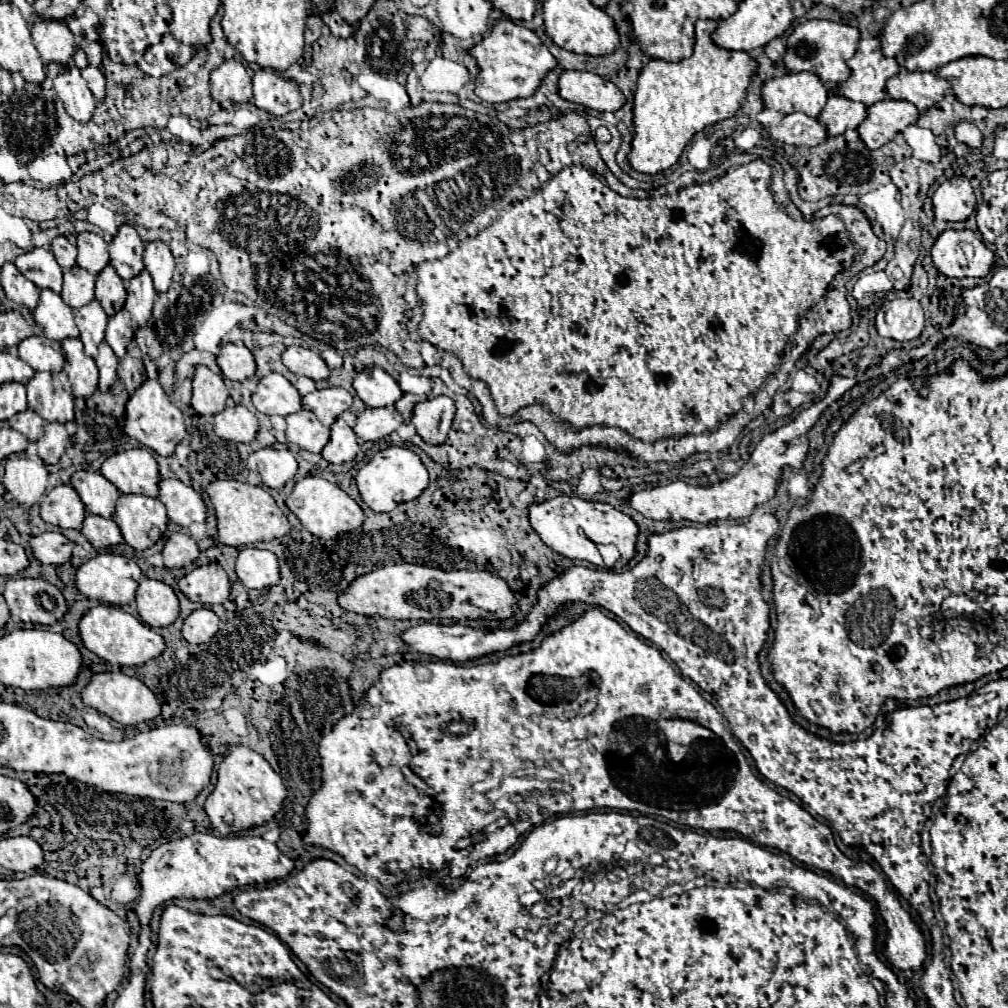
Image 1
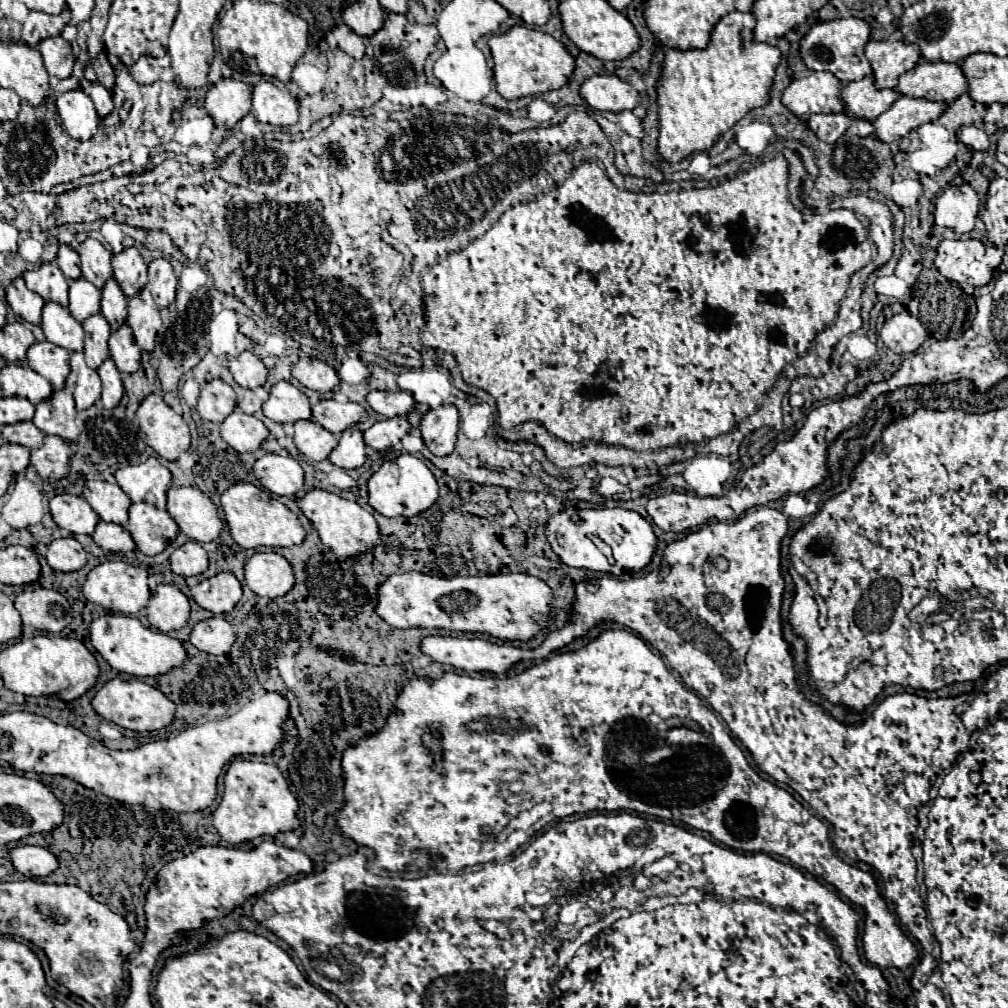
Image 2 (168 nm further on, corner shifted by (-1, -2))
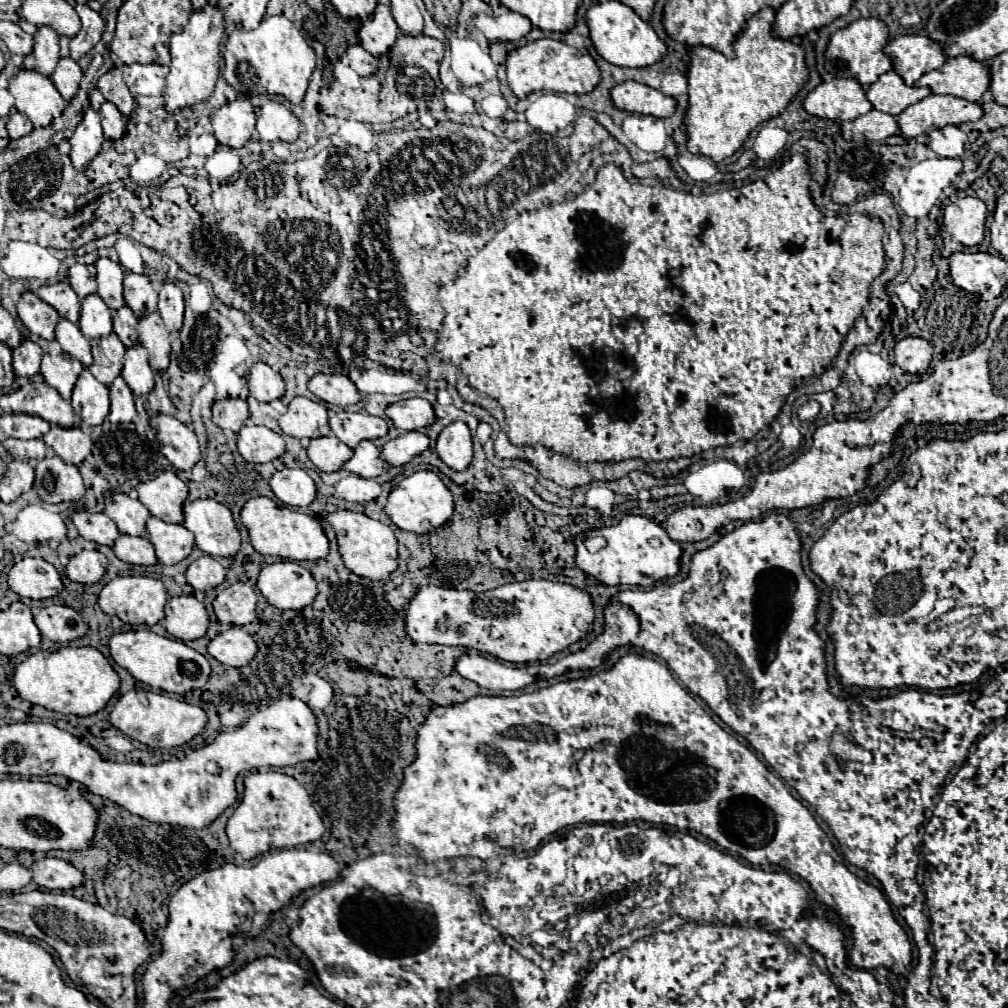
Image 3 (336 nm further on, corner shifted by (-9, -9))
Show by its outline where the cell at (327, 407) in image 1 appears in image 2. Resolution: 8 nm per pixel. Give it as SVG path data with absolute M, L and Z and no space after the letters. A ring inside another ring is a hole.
M322 399L312 407L314 421L320 423L324 429L328 429L334 435L340 435L346 427L352 427L356 423L368 421L368 413L358 403L338 403L334 399Z

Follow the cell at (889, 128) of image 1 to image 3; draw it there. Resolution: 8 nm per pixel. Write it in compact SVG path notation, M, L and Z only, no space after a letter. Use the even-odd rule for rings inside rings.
M930 94L918 104L906 108L898 114L898 134L902 138L916 138L920 134L930 134L936 128L944 128L948 124L964 124L978 120L982 116L982 108L976 102L962 102L962 98L946 98L938 94Z

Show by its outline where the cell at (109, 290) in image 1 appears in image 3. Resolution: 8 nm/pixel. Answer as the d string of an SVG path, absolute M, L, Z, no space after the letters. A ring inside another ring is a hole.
M122 306L114 312L114 332L118 334L124 346L132 346L138 340L136 324L138 324L138 318L128 306Z

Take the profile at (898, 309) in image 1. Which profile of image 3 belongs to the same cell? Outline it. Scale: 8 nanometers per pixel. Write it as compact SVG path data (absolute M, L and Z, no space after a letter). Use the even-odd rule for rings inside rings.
M908 336L894 346L896 364L908 374L922 374L926 372L932 360L932 346L920 336Z

